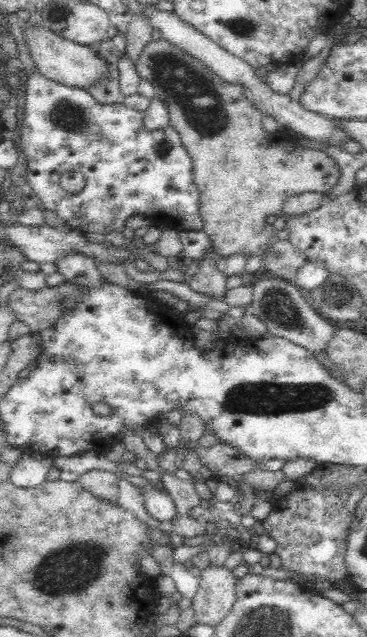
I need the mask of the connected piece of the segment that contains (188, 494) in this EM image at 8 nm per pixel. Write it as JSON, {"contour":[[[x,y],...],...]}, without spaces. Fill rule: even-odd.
{"contour":[[[166,474],[160,482],[163,489],[173,498],[178,518],[189,514],[189,510],[197,509],[200,506],[201,496],[191,481],[181,480],[174,475]]]}

